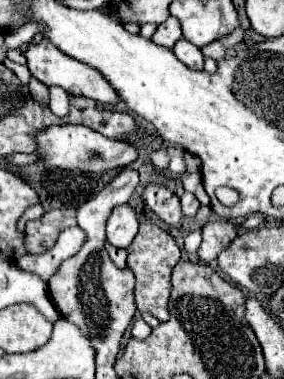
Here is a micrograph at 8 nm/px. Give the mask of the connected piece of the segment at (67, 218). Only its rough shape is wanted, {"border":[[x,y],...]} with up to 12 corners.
{"border":[[76,208],[48,210],[26,222],[26,246],[44,254],[76,226]]}

